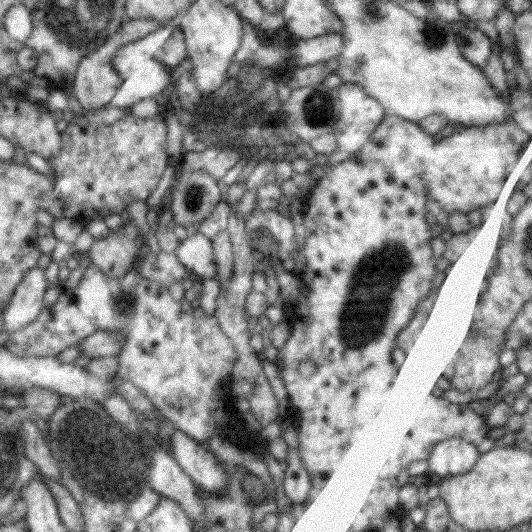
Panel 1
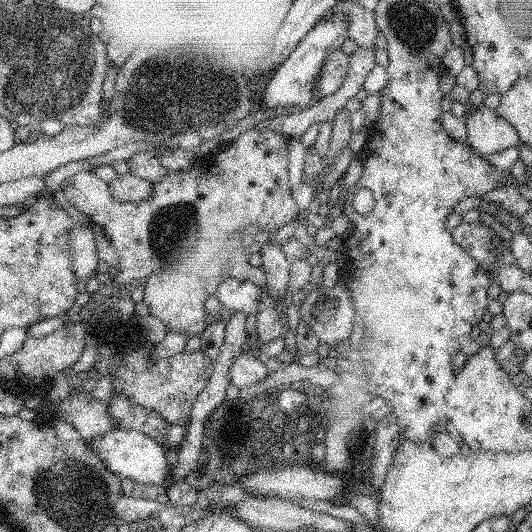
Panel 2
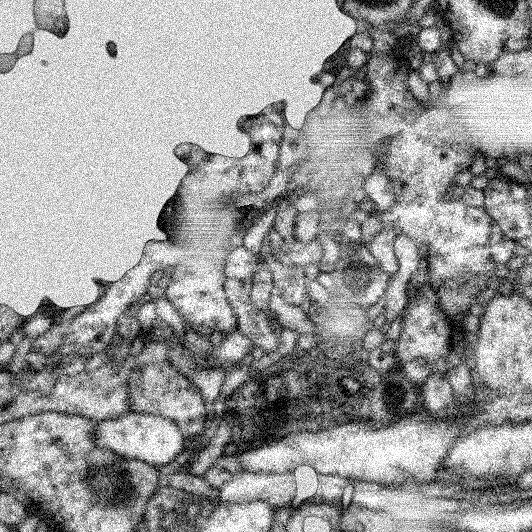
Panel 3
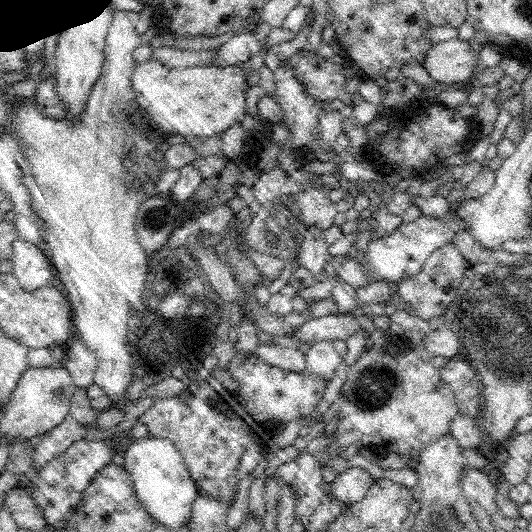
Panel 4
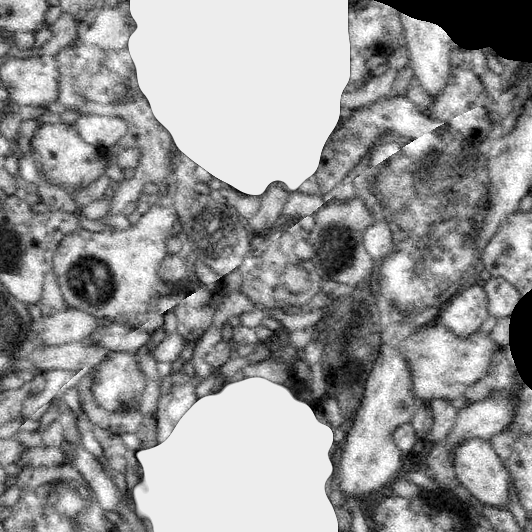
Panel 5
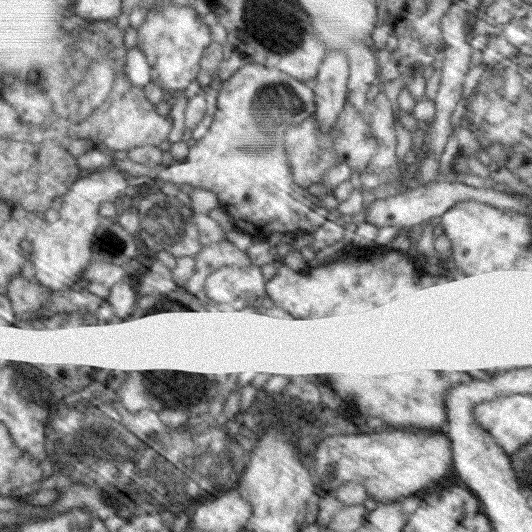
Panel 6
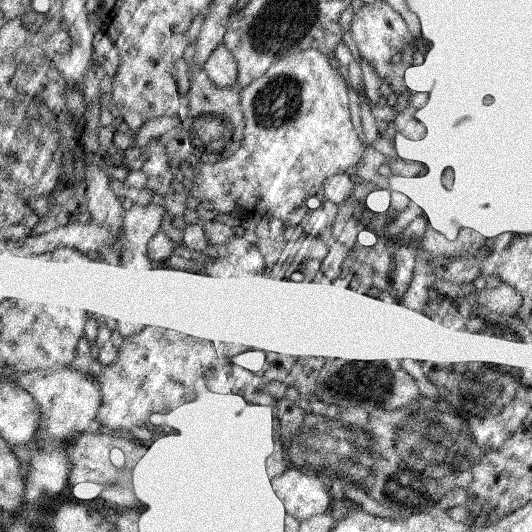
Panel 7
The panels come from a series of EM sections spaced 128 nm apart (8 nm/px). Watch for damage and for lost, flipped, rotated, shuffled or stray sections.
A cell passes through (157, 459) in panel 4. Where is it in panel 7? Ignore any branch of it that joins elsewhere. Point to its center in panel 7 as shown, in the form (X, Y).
(11, 412)

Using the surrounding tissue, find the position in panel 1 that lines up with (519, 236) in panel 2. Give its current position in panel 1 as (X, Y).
(497, 365)

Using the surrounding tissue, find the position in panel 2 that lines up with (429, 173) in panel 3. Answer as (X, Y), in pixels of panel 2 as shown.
(415, 207)

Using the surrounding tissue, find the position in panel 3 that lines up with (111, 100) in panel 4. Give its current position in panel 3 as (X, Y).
(528, 411)

